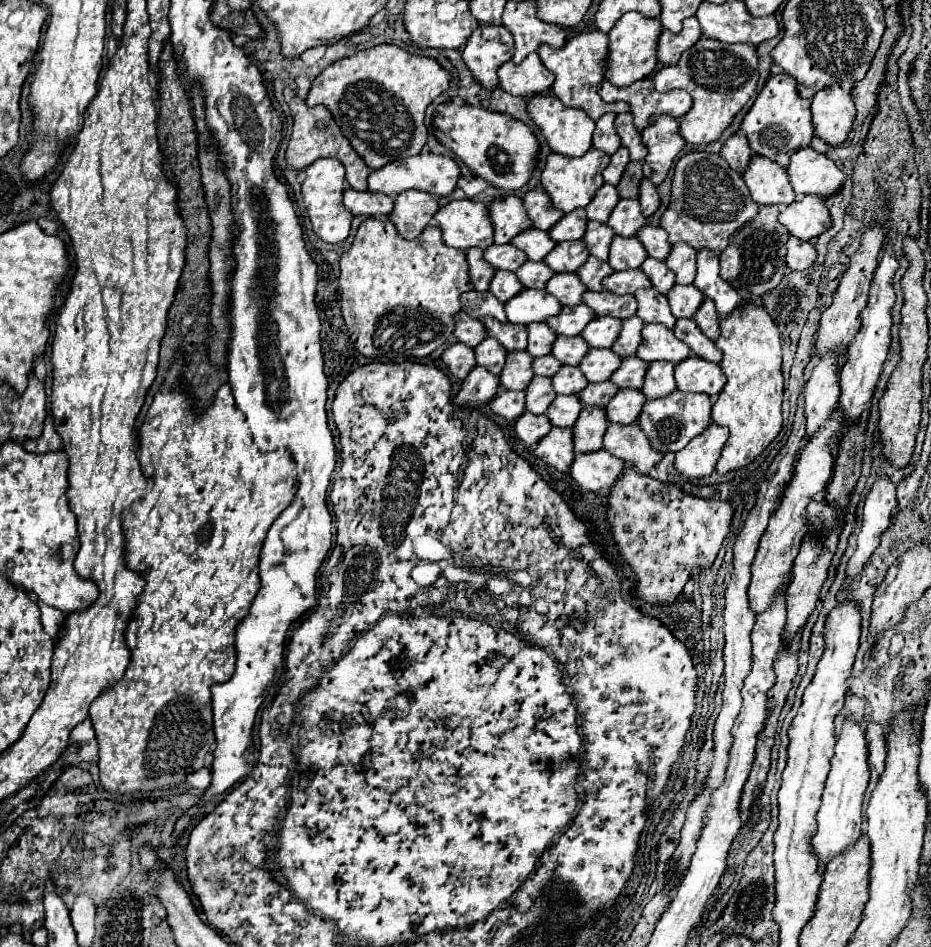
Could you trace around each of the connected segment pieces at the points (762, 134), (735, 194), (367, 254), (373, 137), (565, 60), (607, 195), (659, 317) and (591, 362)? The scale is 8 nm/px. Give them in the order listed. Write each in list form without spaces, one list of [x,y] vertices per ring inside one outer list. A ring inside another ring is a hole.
[[[771,75],[741,123],[741,131],[749,139],[749,147],[753,149],[753,153],[769,157],[771,161],[785,167],[791,153],[795,153],[803,147],[809,147],[809,143],[815,135],[811,129],[809,103],[811,103],[809,99],[803,99],[797,93],[797,83],[793,77]]]
[[[691,151],[683,155],[677,161],[673,183],[671,183],[671,203],[661,215],[661,227],[669,233],[669,243],[685,241],[687,245],[695,249],[711,249],[711,251],[723,251],[729,245],[729,237],[749,219],[753,219],[759,211],[759,205],[751,201],[749,189],[743,183],[743,177],[731,169],[725,159],[717,153],[707,153],[707,151]]]
[[[343,191],[343,205],[365,219],[353,245],[341,255],[341,313],[353,347],[383,363],[427,357],[453,333],[453,315],[461,309],[459,295],[471,291],[465,251],[443,245],[441,229],[427,225],[415,241],[399,237],[387,219],[393,211],[393,197],[373,191]]]
[[[377,45],[359,51],[351,57],[343,57],[331,63],[327,69],[323,69],[315,77],[305,103],[309,107],[315,107],[317,103],[325,105],[331,111],[335,123],[341,127],[343,135],[349,139],[351,147],[367,163],[367,167],[381,169],[387,163],[413,157],[421,151],[421,147],[427,143],[427,127],[423,123],[425,109],[437,95],[441,95],[447,89],[447,85],[449,73],[435,59],[411,55],[409,51],[397,45]]]
[[[601,31],[579,33],[579,35],[571,37],[561,49],[555,49],[555,47],[549,47],[549,45],[541,45],[539,47],[539,57],[541,57],[543,65],[555,75],[551,91],[555,93],[555,97],[563,105],[579,107],[579,109],[587,111],[593,121],[597,121],[605,113],[627,111],[627,103],[623,103],[623,101],[605,103],[597,95],[597,85],[603,81],[603,65],[605,65],[605,57],[607,57],[607,33],[601,33]]]
[[[605,183],[605,185],[595,193],[595,197],[591,199],[591,203],[585,207],[587,217],[605,223],[607,217],[609,217],[609,213],[611,213],[611,209],[615,207],[617,201],[619,201],[617,189],[615,189],[613,185],[607,185],[607,183]]]
[[[649,287],[649,289],[635,291],[635,299],[639,303],[637,317],[641,317],[645,323],[661,323],[661,325],[673,329],[675,317],[669,309],[669,303],[667,303],[665,295],[661,295],[653,287]]]
[[[589,349],[581,359],[579,369],[587,377],[587,381],[607,381],[611,373],[619,367],[621,357],[611,349]]]

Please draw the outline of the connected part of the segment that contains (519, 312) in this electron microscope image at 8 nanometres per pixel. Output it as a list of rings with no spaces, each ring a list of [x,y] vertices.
[[[523,289],[509,301],[505,301],[505,313],[507,319],[525,319],[525,321],[515,321],[521,325],[533,323],[533,321],[545,321],[547,317],[553,317],[559,313],[561,305],[545,293],[543,289]]]

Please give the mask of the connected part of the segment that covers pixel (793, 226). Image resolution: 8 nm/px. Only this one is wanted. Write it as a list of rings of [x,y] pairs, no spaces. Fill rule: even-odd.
[[[805,195],[779,213],[779,223],[785,225],[791,235],[807,241],[823,233],[831,223],[831,217],[825,207],[825,199]]]

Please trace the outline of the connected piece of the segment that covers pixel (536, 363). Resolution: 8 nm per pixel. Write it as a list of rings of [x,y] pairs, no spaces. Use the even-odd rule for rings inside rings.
[[[543,355],[543,357],[535,357],[533,359],[533,373],[535,375],[545,375],[551,377],[555,375],[555,369],[559,369],[559,361],[555,361],[555,357],[551,355]]]

